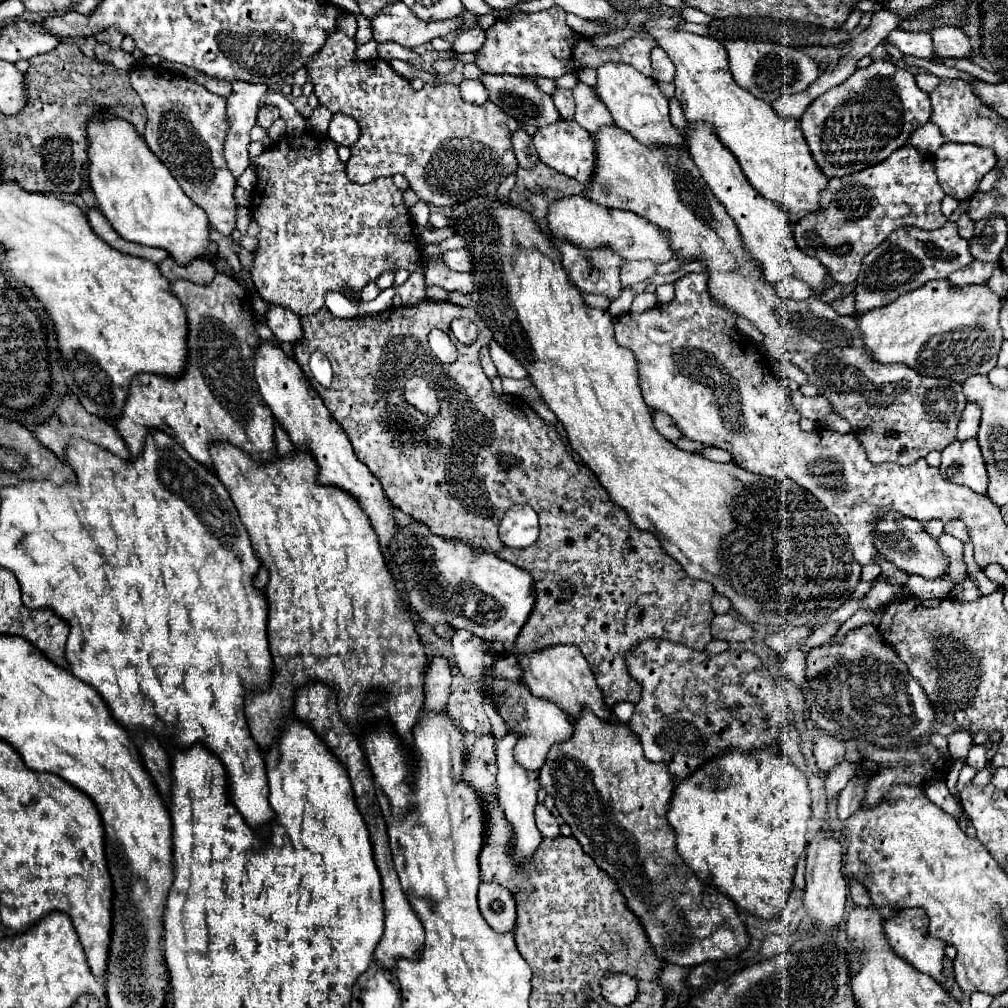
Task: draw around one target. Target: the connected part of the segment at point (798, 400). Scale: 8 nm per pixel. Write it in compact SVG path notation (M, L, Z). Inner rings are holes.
M795 390L795 392L791 392L791 400L793 400L793 406L795 406L805 418L811 418L811 420L821 420L821 418L825 418L827 414L833 412L831 402L829 402L825 396L807 398L807 396L803 396L799 390Z

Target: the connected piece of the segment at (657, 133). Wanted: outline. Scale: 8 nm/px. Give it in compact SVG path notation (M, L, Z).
M607 62L597 68L597 94L609 108L615 124L631 132L643 144L671 144L683 146L683 138L671 126L669 120L669 102L659 92L653 78L643 76L639 70L621 62Z

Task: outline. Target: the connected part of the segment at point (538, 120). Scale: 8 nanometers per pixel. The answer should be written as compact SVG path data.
M485 74L481 82L489 90L489 100L513 116L519 124L547 126L559 120L559 110L555 108L551 96L539 90L537 84L529 78Z

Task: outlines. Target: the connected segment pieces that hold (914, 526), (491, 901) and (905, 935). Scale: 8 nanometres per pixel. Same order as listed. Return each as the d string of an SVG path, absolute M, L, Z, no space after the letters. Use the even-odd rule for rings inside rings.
M891 512L891 516L883 516L883 520L879 520L879 524L875 524L875 548L879 548L879 554L885 560L889 560L899 570L909 572L909 574L937 578L947 570L947 562L939 552L937 540L931 538L923 530L919 520L911 520L907 516L895 516L895 512Z
M483 882L479 886L479 910L495 932L507 932L515 926L515 900L507 888L495 882Z
M909 908L909 910L901 910L897 916L885 920L885 934L891 942L891 946L895 948L895 952L899 956L903 956L905 960L909 960L911 964L915 964L915 968L919 968L921 972L929 974L933 980L941 982L943 980L943 956L945 956L945 942L931 938L927 928L929 928L929 918L921 908Z

